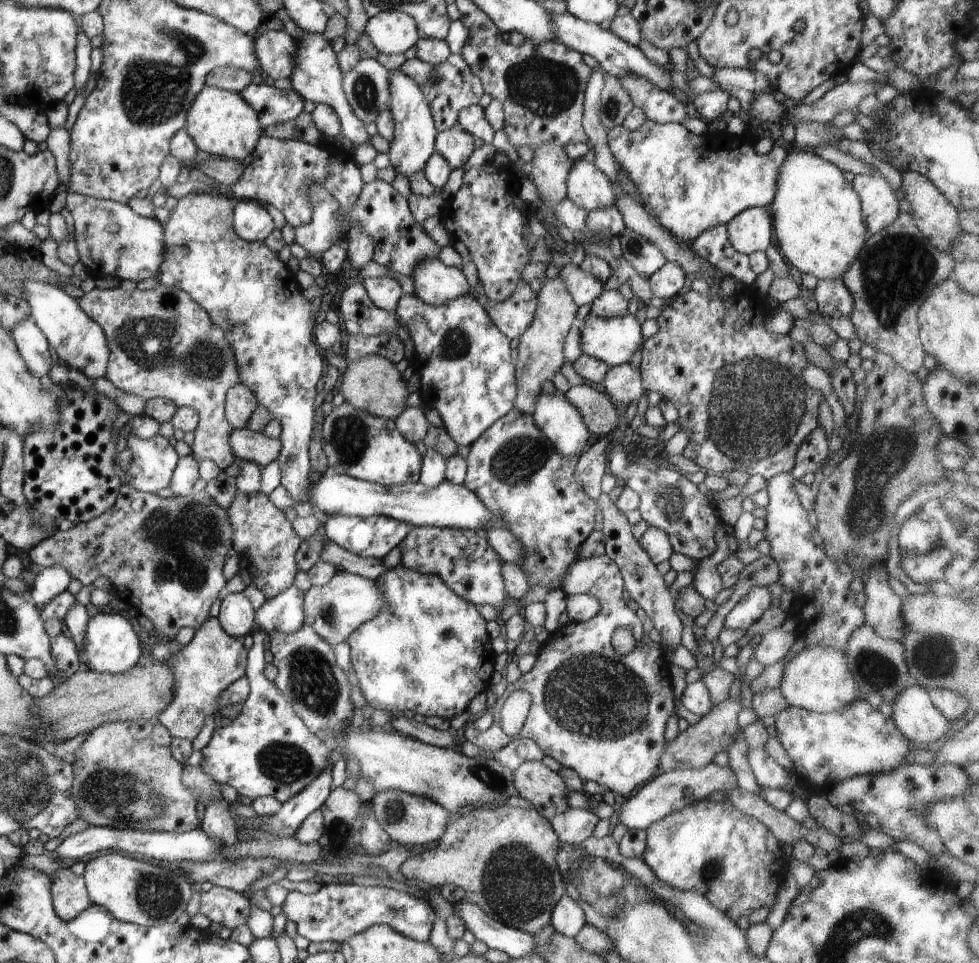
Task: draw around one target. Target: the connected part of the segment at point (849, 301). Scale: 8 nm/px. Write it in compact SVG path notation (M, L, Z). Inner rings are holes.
M842 279L819 280L813 291L818 304L817 311L823 317L840 319L852 312L854 301Z

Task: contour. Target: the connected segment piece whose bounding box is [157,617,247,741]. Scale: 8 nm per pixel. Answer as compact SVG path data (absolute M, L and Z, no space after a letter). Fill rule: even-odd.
M212 617L195 630L192 640L184 645L181 652L173 654L168 663L175 669L175 699L157 719L171 732L172 738L192 741L204 726L206 717L216 713L220 693L245 676L247 649L242 639L226 634L218 619Z

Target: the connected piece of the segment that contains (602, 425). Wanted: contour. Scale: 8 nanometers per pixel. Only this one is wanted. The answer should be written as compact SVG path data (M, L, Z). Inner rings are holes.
M587 383L571 386L565 395L580 411L593 439L605 437L618 426L618 408L599 387Z

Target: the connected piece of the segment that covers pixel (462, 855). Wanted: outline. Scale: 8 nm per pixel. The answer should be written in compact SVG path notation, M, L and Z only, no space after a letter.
M504 805L502 808L476 809L470 814L450 815L438 846L407 858L401 864L401 873L408 880L420 880L436 888L452 883L465 890L462 900L477 904L494 920L534 935L543 926L550 925L550 917L558 900L565 895L563 876L557 865L559 838L549 820L536 809L524 809Z

